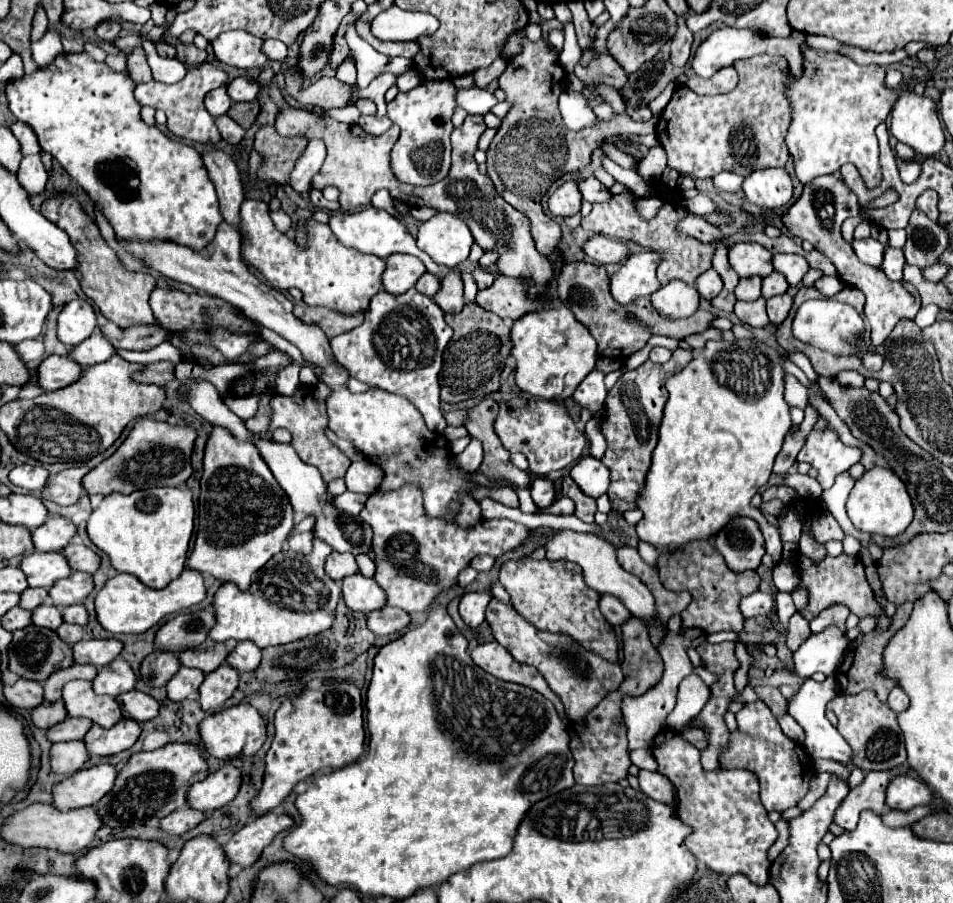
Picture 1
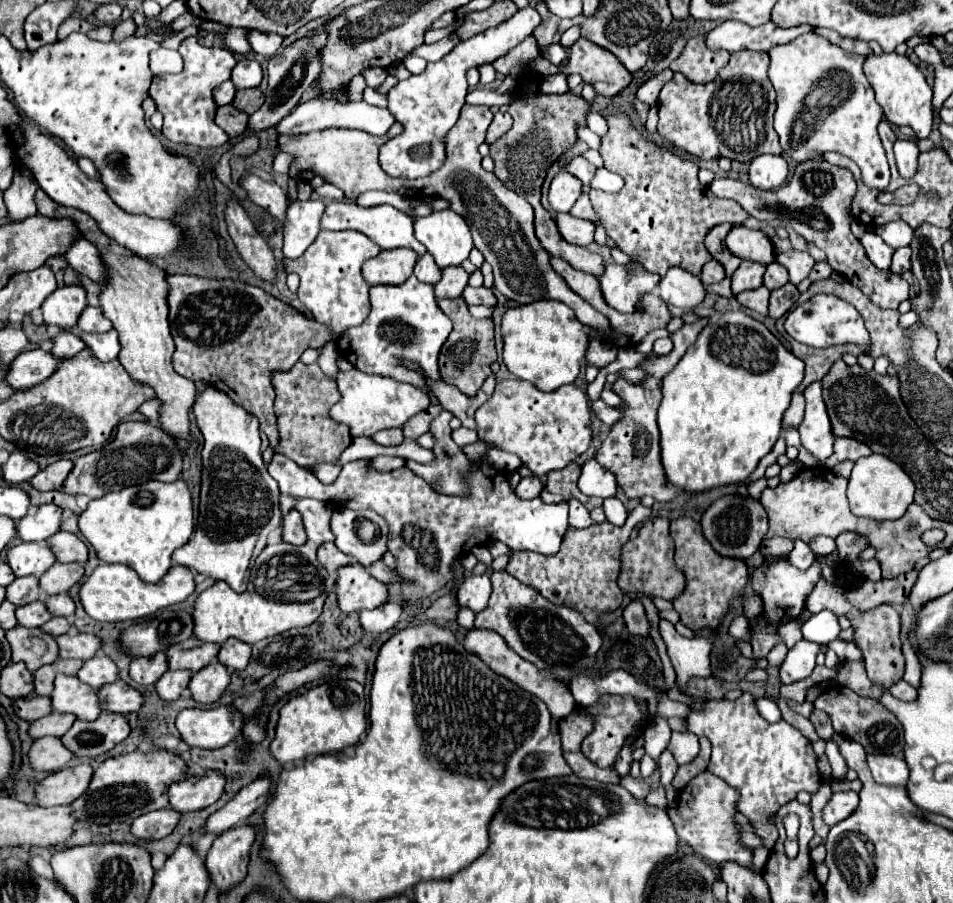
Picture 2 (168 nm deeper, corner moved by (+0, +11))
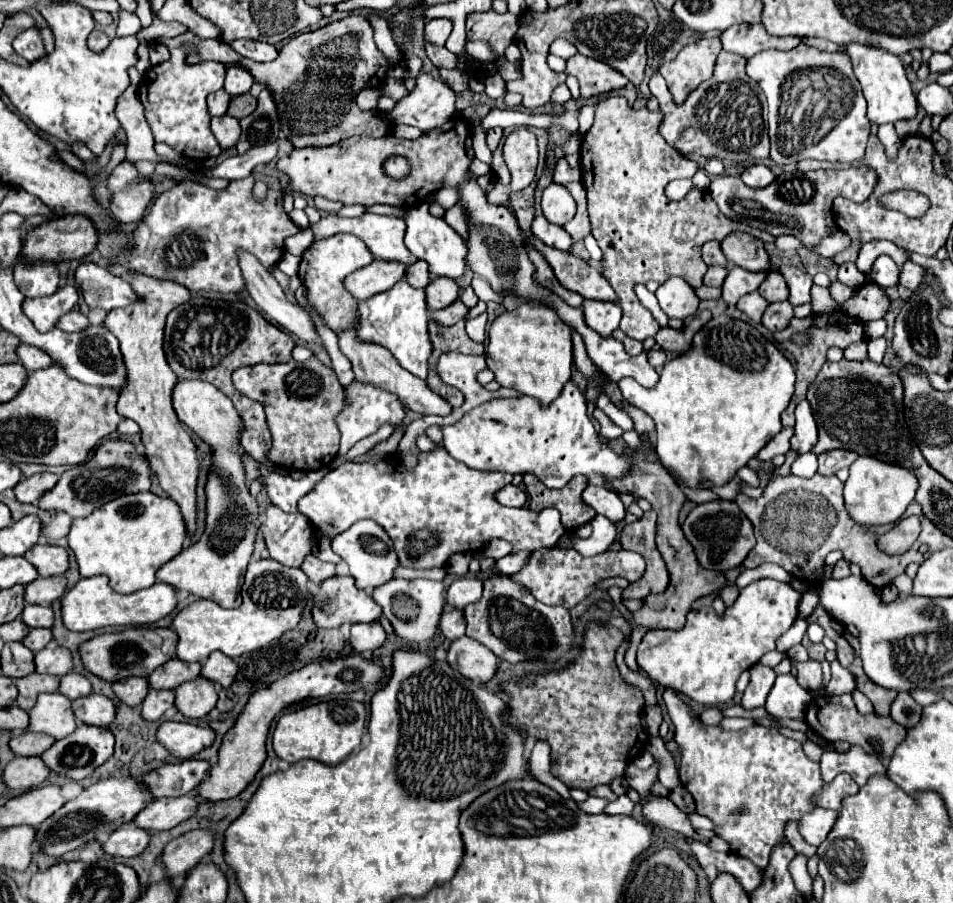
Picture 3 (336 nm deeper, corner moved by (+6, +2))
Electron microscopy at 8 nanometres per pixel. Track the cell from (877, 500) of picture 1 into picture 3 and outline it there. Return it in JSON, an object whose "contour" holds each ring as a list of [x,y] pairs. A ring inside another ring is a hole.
{"contour":[[[859,457],[849,467],[849,479],[845,481],[845,507],[847,513],[859,525],[885,525],[895,523],[905,513],[907,505],[913,501],[917,489],[917,479],[909,469],[899,465],[883,463],[875,457]]]}

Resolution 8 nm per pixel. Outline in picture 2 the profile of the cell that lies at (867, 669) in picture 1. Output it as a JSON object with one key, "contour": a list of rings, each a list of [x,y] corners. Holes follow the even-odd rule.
{"contour":[[[861,660],[859,662],[845,662],[845,664],[841,664],[839,666],[839,672],[837,672],[837,682],[843,684],[843,686],[847,686],[847,688],[853,688],[861,696],[879,698],[883,694],[867,678],[867,672],[865,672]]]}

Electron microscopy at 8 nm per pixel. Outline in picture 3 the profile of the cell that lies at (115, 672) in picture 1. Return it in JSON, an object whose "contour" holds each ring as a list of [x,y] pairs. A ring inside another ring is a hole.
{"contour":[[[67,673],[61,677],[61,687],[59,693],[63,693],[69,699],[77,699],[77,697],[85,697],[89,693],[93,693],[91,681],[81,675],[81,673]]]}

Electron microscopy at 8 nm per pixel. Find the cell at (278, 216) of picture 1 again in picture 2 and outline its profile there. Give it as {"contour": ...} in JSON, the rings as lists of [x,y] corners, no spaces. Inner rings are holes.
{"contour":[[[245,176],[241,178],[241,188],[247,192],[247,198],[261,206],[263,210],[267,210],[273,218],[277,218],[281,222],[281,226],[285,226],[287,222],[287,208],[289,208],[289,200],[285,190],[281,190],[275,182],[265,182],[259,176]]]}

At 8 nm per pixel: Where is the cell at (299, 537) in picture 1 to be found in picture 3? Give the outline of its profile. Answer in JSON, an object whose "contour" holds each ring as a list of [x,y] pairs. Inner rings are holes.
{"contour":[[[271,505],[265,509],[261,531],[265,535],[269,555],[287,567],[299,567],[311,553],[313,525],[301,513],[289,515]]]}

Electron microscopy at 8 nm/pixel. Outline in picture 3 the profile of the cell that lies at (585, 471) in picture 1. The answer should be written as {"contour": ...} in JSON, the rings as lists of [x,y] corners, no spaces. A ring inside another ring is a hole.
{"contour":[[[587,485],[581,497],[589,507],[593,507],[597,513],[609,517],[613,523],[617,523],[625,517],[625,507],[623,507],[619,495],[607,487]]]}

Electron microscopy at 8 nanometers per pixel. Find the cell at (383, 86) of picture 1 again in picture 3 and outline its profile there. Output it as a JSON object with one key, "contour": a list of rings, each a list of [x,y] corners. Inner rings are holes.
{"contour":[[[467,41],[465,43],[465,53],[469,53],[471,57],[475,57],[475,59],[479,59],[479,61],[493,61],[493,55],[491,55],[491,49],[489,49],[489,45],[487,43],[481,43],[481,41],[475,41],[475,43],[471,43],[471,41]]]}

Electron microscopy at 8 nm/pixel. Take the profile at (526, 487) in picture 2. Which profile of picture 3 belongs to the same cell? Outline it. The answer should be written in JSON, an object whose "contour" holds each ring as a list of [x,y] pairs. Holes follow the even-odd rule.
{"contour":[[[507,485],[505,489],[501,489],[501,493],[497,493],[497,501],[501,505],[505,505],[505,507],[523,507],[527,497],[525,497],[525,493],[519,487]]]}

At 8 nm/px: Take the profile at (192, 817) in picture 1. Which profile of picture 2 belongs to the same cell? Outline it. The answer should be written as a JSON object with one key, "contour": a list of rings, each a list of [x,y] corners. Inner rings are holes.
{"contour":[[[169,808],[155,810],[151,814],[143,814],[133,820],[131,824],[131,834],[141,840],[161,840],[165,838],[179,822],[177,812],[171,812]]]}

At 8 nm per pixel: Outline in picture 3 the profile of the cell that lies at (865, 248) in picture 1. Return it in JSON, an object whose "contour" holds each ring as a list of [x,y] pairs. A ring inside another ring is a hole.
{"contour":[[[879,255],[869,271],[869,277],[881,285],[883,289],[887,287],[895,287],[899,281],[899,267],[895,265],[895,261],[889,255]]]}

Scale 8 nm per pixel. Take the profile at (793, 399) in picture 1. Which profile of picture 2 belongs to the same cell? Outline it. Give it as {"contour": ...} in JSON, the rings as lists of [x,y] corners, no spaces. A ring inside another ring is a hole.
{"contour":[[[795,392],[791,406],[787,408],[787,412],[783,414],[783,430],[787,428],[797,428],[803,420],[803,394]]]}

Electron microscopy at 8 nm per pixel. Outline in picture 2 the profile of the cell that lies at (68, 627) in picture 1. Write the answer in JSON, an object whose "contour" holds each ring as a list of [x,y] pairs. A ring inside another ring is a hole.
{"contour":[[[51,618],[49,622],[45,622],[45,624],[41,626],[41,630],[47,632],[47,634],[51,634],[51,636],[61,636],[61,634],[65,634],[69,628],[71,628],[71,626],[69,626],[69,622],[67,622],[65,618]]]}

